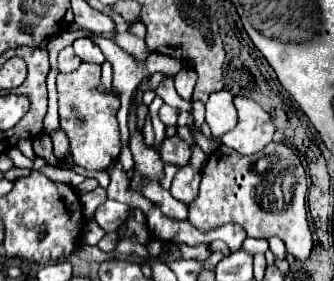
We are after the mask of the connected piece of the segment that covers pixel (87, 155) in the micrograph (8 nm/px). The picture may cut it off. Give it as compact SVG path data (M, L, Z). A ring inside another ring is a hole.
M81 63L81 67L73 73L57 75L57 91L59 91L59 117L61 129L69 137L69 149L73 161L85 171L105 171L115 159L121 147L119 125L117 125L117 97L105 91L99 91L101 85L101 65ZM79 117L85 121L81 123ZM97 149L103 149L97 153Z

